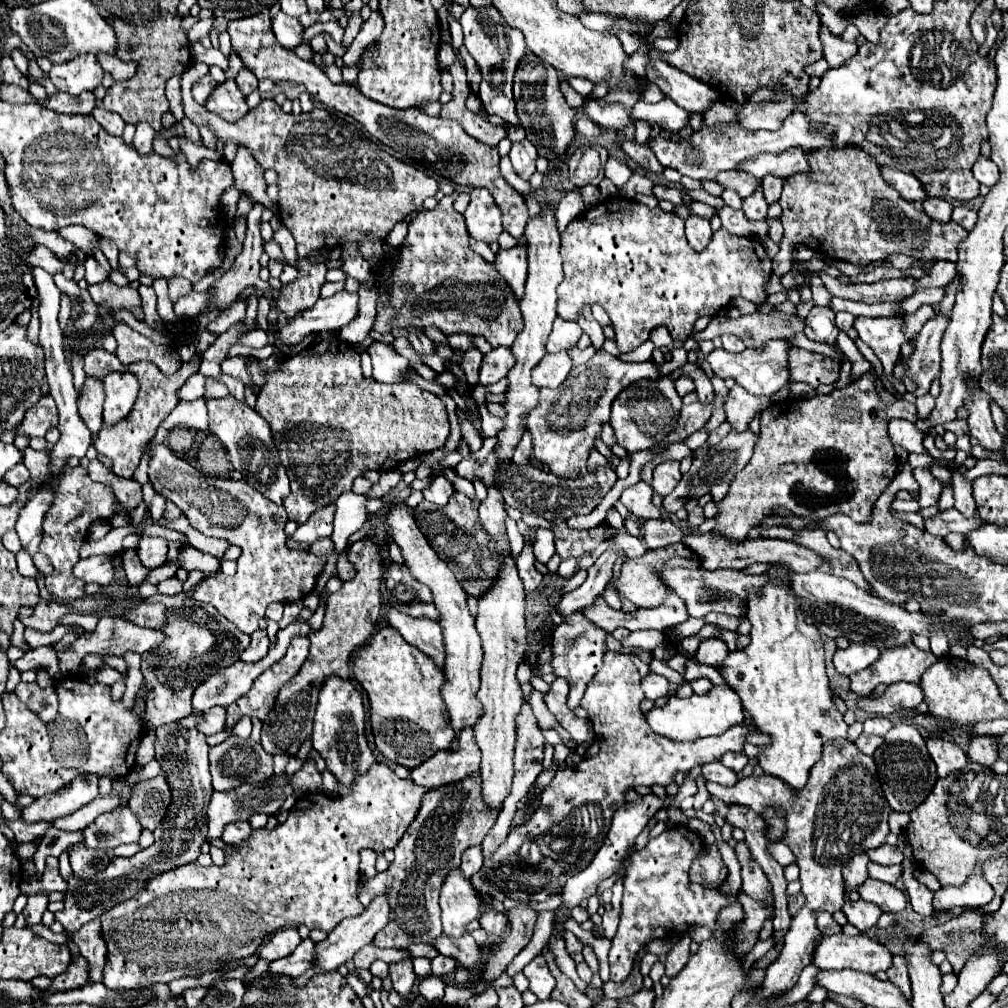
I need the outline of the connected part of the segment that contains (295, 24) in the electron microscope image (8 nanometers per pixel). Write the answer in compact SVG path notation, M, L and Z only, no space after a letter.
M277 13L277 17L271 19L271 27L273 27L277 41L285 49L293 49L297 43L303 41L303 27L295 17L287 17L285 13Z

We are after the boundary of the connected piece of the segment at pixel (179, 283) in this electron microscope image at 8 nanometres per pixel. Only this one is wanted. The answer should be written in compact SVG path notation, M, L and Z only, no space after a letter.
M171 277L171 279L169 279L169 297L171 297L173 303L175 303L179 297L187 295L189 291L191 291L191 283L189 283L189 281L183 281L183 279L179 279L179 277Z

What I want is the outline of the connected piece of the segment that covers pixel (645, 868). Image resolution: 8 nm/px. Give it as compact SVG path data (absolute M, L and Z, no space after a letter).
M671 827L659 837L649 839L649 843L641 851L635 851L631 855L627 873L623 877L625 891L621 903L621 921L609 951L611 981L621 983L627 979L633 969L635 955L645 943L663 939L679 927L705 925L715 929L715 917L719 909L737 901L737 897L721 895L717 887L703 887L689 881L689 867L701 849L703 843L691 829Z

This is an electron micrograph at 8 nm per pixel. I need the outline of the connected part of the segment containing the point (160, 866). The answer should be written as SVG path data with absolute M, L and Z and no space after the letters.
M193 713L191 717L181 721L181 727L185 729L183 733L185 749L181 749L179 753L177 749L173 751L169 749L171 745L177 747L177 741L169 741L169 731L165 731L165 725L155 729L155 759L159 761L161 771L165 773L171 789L171 803L167 807L167 813L163 821L157 825L157 829L153 831L155 843L133 857L127 857L127 859L115 857L107 865L107 869L91 877L91 881L81 881L75 875L67 879L67 891L63 899L65 909L55 913L57 921L65 927L67 933L75 933L79 927L97 919L101 913L105 913L105 909L111 909L113 905L133 897L147 883L147 879L163 871L171 871L181 865L187 865L201 855L201 845L207 839L207 801L211 801L213 787L211 787L211 773L209 773L209 759L207 759L209 745L205 743L205 735L195 729L197 715L199 713Z

